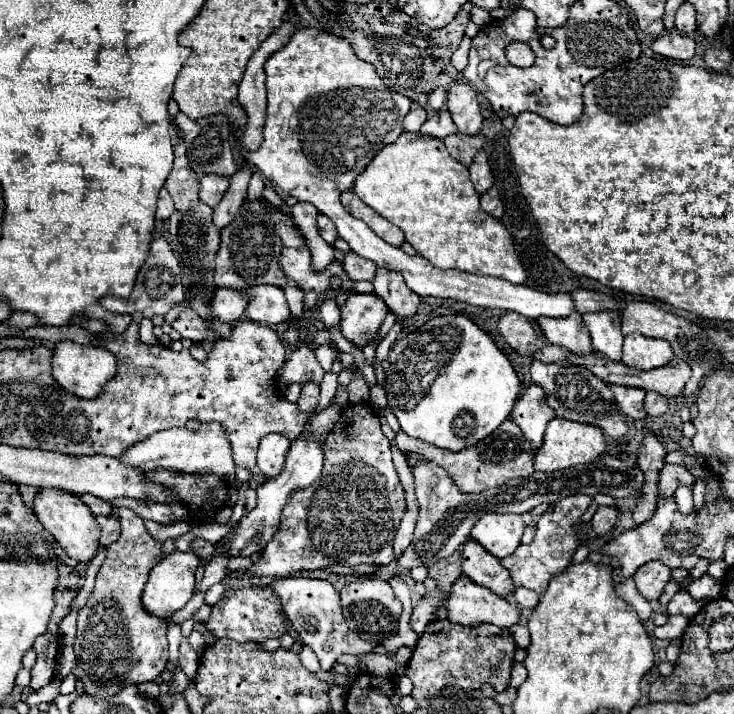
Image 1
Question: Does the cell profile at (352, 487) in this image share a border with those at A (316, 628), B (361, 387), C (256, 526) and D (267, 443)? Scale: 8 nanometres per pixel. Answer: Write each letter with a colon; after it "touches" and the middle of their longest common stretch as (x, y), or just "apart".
A: touches (287, 576)
B: touches (358, 403)
C: touches (304, 487)
D: apart

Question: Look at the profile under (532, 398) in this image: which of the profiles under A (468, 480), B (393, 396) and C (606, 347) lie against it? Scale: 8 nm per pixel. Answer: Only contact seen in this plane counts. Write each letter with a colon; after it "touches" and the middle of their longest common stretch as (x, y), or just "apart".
A: touches (523, 435)
B: touches (515, 403)
C: apart

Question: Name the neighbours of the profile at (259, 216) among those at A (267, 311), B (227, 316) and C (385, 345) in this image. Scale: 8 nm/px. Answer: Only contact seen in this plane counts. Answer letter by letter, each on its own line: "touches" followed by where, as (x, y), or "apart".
A: touches (273, 286)
B: touches (228, 287)
C: apart

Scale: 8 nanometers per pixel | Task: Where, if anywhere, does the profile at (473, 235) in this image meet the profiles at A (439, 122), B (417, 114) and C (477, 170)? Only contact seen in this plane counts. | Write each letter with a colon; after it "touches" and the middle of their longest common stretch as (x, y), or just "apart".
A: touches (430, 135)
B: touches (411, 131)
C: touches (472, 182)

